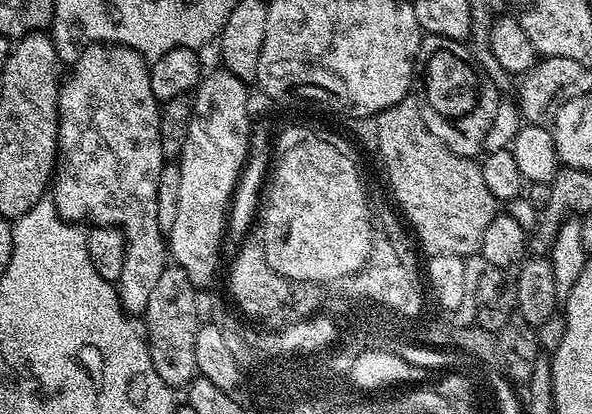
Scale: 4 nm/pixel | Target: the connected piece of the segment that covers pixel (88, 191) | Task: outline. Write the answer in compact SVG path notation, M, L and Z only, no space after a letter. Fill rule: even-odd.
M95 44L87 46L79 53L78 59L69 67L70 75L61 79L58 87L58 157L60 161L56 166L56 173L52 179L52 201L58 210L58 215L66 222L75 224L90 224L94 226L117 226L126 238L126 255L124 256L124 272L120 272L120 280L116 283L118 301L127 315L145 315L148 308L148 299L152 288L160 280L160 272L164 272L168 265L168 242L164 237L160 226L157 224L157 184L164 165L162 153L162 141L160 140L160 124L162 123L162 111L158 97L152 92L150 83L150 66L147 59L143 58L136 50L129 46L116 46L113 44L103 48Z

